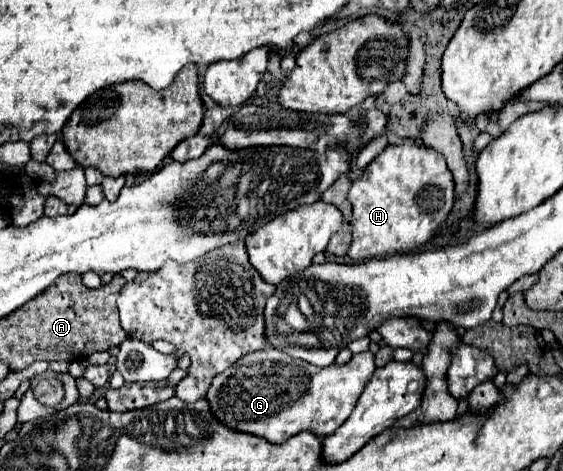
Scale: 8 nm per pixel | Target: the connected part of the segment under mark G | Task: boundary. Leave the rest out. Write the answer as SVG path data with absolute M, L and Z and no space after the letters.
M277 348L251 352L213 378L207 392L213 414L233 430L261 434L273 444L309 430L317 436L333 434L353 412L369 378L377 370L375 354L361 352L339 366L319 368L305 360L295 360Z

